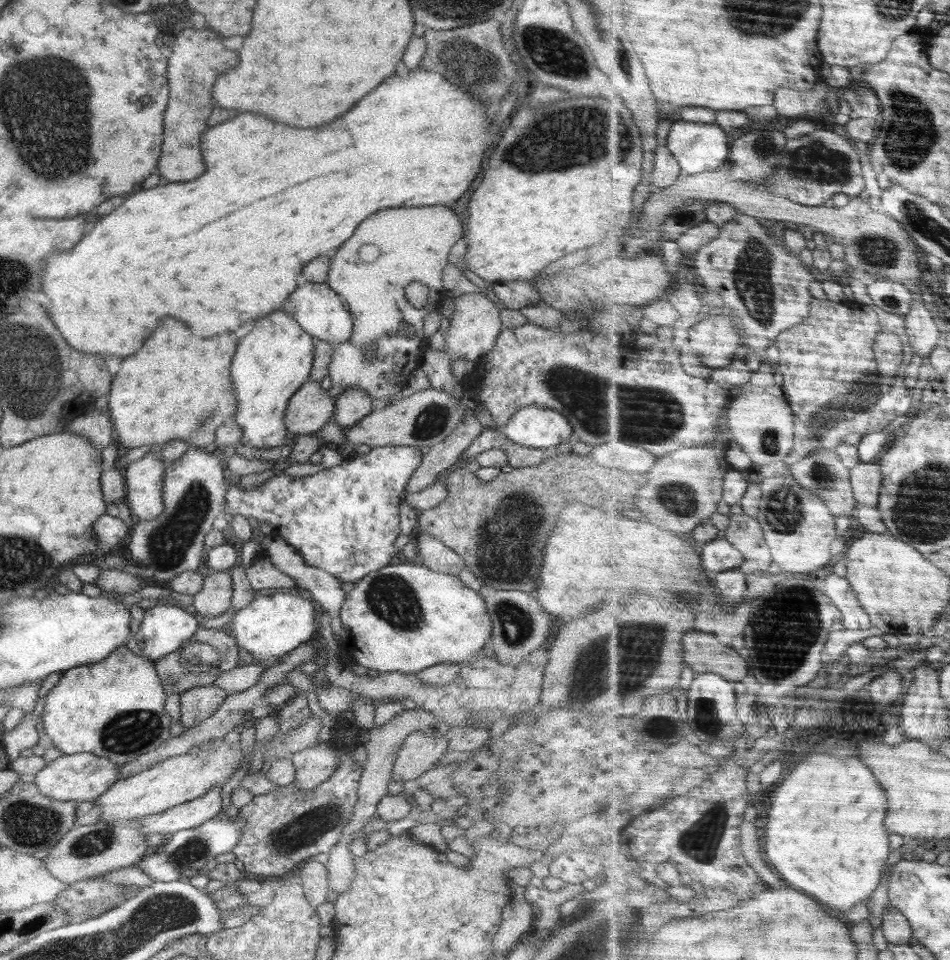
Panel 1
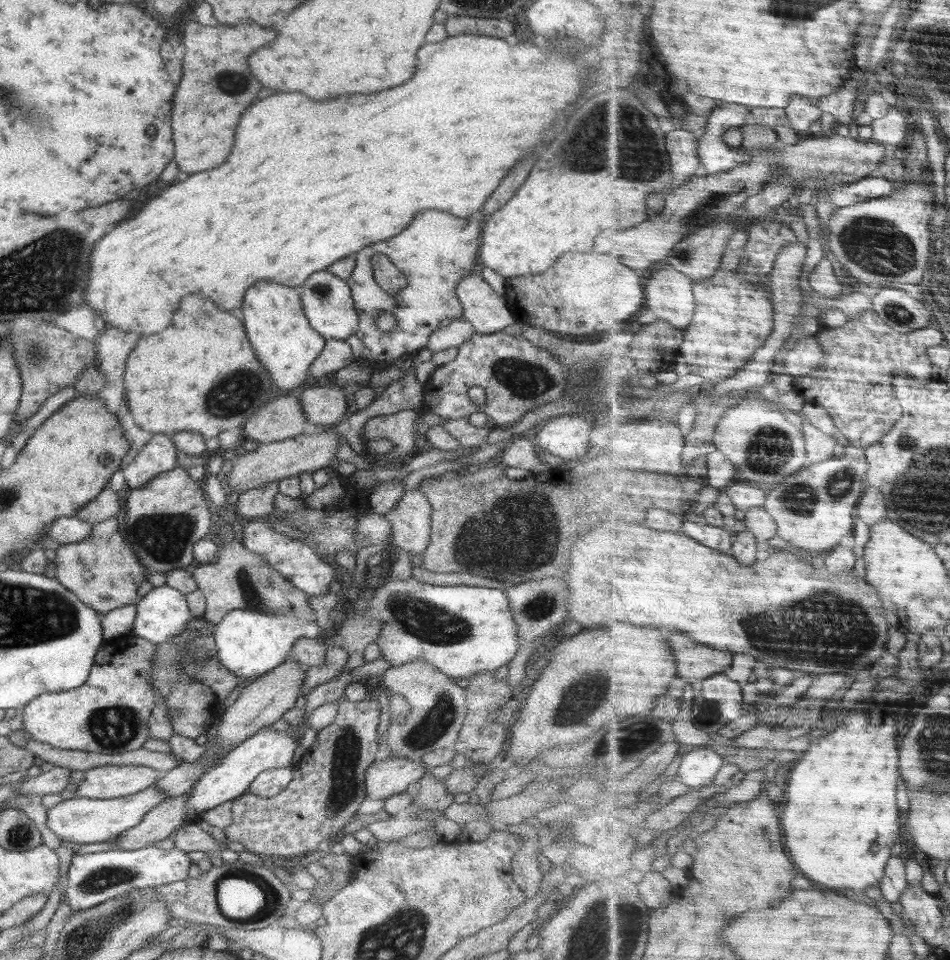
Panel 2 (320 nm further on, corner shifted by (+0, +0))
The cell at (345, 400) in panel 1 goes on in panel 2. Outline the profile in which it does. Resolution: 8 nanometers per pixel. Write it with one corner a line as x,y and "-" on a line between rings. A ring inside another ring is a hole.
321,382
321,385
301,387
297,396
301,402
307,422
322,427
326,424
337,423
346,414
348,403
346,393
334,383

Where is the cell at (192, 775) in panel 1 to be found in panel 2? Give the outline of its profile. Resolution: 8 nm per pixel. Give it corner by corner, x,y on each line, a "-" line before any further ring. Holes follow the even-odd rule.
155,784
142,792
122,798
93,799
66,795
63,801
47,809
46,826
62,839
64,844
108,842
125,830
136,826
150,809
168,798
170,796
167,796
163,790
159,790

